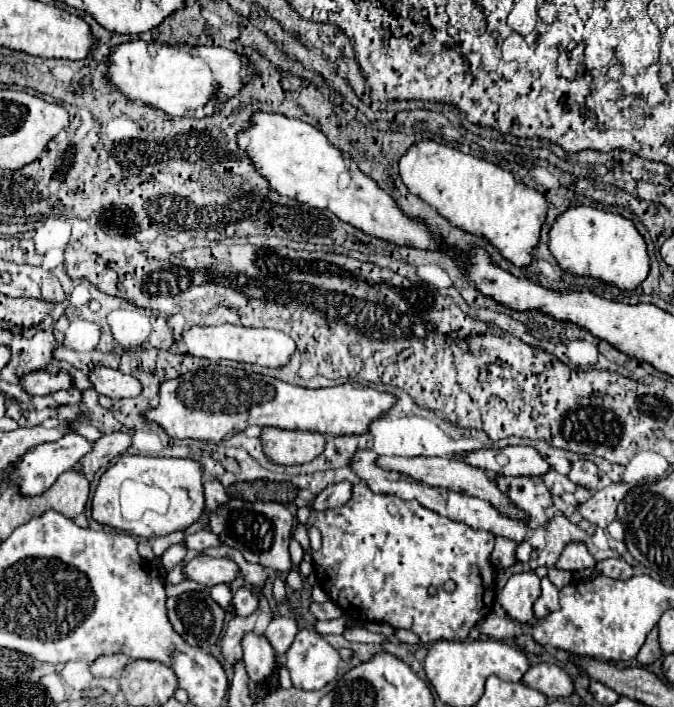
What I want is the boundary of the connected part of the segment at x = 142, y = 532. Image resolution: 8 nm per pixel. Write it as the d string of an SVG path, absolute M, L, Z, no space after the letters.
M118 456L102 474L92 498L92 518L138 538L156 538L194 524L204 510L202 468L190 458Z

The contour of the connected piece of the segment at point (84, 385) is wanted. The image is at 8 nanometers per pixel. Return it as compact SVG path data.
M71 368L70 370L60 369L59 371L68 372L72 376L74 380L74 388L78 388L80 391L92 388L88 375L83 373L81 370Z

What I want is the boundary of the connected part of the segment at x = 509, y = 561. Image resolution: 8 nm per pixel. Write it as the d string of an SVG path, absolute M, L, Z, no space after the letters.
M496 538L496 546L492 552L492 562L496 568L508 568L514 564L514 548L516 544L506 538Z

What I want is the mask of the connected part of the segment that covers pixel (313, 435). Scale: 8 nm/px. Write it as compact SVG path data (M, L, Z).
M264 428L262 446L276 464L312 462L326 448L326 436L320 432L292 432L284 428Z

